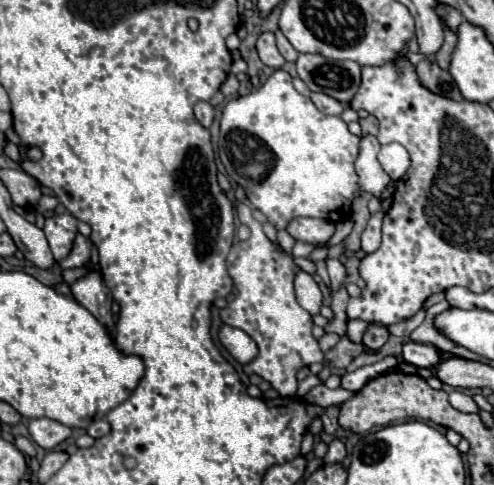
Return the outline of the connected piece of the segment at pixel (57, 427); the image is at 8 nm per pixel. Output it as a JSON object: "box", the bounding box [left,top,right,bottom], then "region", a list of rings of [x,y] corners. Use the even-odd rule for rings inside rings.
{"box":[28,417,72,449],"region":[[[40,417],[40,419],[32,419],[28,425],[30,437],[34,439],[34,443],[38,443],[44,449],[54,449],[56,445],[60,445],[64,439],[68,439],[72,435],[72,429],[48,419],[48,417]]]}

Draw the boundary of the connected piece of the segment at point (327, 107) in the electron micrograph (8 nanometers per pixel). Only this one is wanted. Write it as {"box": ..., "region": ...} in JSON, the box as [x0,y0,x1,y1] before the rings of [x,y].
{"box":[310,93,344,115],"region":[[[312,93],[310,99],[326,115],[340,115],[344,111],[344,105],[340,101],[336,101],[334,97],[328,97],[326,93]]]}

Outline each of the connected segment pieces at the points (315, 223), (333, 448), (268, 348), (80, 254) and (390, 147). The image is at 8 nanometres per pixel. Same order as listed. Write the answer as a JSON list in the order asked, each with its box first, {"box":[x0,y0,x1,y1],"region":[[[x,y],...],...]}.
[{"box":[286,217,334,245],"region":[[[298,217],[294,221],[290,221],[290,225],[286,227],[286,231],[298,239],[298,241],[306,241],[312,245],[326,245],[330,241],[330,237],[334,235],[334,223],[326,221],[326,219],[310,219],[310,217]]]},{"box":[324,441,346,465],"region":[[[332,441],[330,447],[328,447],[328,453],[324,457],[324,465],[334,465],[334,463],[340,463],[342,459],[346,457],[346,449],[344,449],[344,443],[342,441]]]},{"box":[220,203,324,397],"region":[[[234,203],[234,207],[238,219],[250,227],[252,235],[250,239],[232,245],[228,253],[226,265],[230,277],[234,279],[236,297],[224,309],[220,309],[220,319],[226,325],[248,333],[258,345],[258,355],[242,367],[244,373],[256,373],[266,379],[280,395],[296,397],[296,373],[302,367],[320,363],[324,359],[324,353],[312,335],[312,317],[296,301],[294,277],[300,267],[294,263],[292,255],[288,255],[280,245],[272,243],[264,235],[262,225],[252,217],[252,209],[248,205]]]},{"box":[60,233,92,269],"region":[[[78,233],[74,239],[74,247],[72,247],[70,255],[64,261],[60,261],[60,267],[62,269],[74,269],[74,267],[88,265],[90,263],[90,247],[92,247],[90,239]]]},{"box":[378,143,410,181],"region":[[[388,143],[382,145],[380,153],[378,153],[378,161],[382,165],[382,169],[390,175],[390,179],[398,181],[410,167],[410,157],[408,151],[400,145],[400,143]]]}]

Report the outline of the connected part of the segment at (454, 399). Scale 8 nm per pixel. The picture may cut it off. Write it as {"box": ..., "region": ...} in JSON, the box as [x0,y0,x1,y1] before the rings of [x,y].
{"box":[450,389,478,413],"region":[[[458,389],[450,393],[450,405],[458,411],[464,411],[464,413],[478,413],[478,405],[474,403],[474,399]]]}

